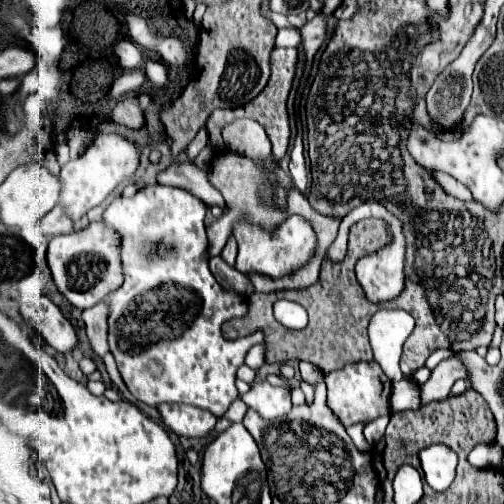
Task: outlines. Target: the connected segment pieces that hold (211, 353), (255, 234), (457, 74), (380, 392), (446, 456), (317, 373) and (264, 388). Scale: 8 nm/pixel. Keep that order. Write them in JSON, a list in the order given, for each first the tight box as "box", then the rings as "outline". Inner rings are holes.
[{"box":[103,186,263,416],"outline":[[[147,186],[133,198],[115,198],[103,214],[103,222],[123,236],[123,270],[125,282],[119,290],[107,296],[111,304],[109,314],[109,348],[117,360],[119,372],[129,392],[159,406],[163,402],[183,402],[223,416],[229,404],[239,396],[235,388],[235,372],[243,364],[251,346],[261,344],[263,338],[237,338],[227,340],[221,334],[221,324],[231,318],[247,314],[245,298],[227,294],[209,272],[207,234],[204,218],[207,206],[197,196],[169,186]],[[147,336],[175,336],[159,340],[147,348]]]},{"box":[237,216,317,278],"outline":[[[287,216],[279,226],[273,230],[263,230],[263,226],[251,226],[251,224],[237,224],[237,270],[243,274],[263,274],[269,278],[283,278],[289,274],[295,274],[301,270],[311,256],[315,256],[317,250],[317,236],[303,216]]]},{"box":[427,22,492,130],"outline":[[[480,22],[479,28],[475,30],[473,38],[467,42],[467,46],[461,52],[461,56],[439,74],[439,78],[435,80],[435,84],[427,92],[427,112],[429,112],[431,120],[433,120],[433,124],[439,126],[439,128],[443,128],[443,130],[451,130],[453,126],[461,124],[463,114],[465,114],[465,110],[467,110],[467,106],[471,102],[471,92],[473,92],[473,80],[471,80],[471,76],[473,76],[475,62],[481,58],[492,44],[492,39],[487,30],[488,23],[490,22]]]},{"box":[327,362,391,428],"outline":[[[357,362],[357,364],[347,364],[341,370],[329,372],[327,378],[327,406],[331,412],[339,418],[345,428],[353,424],[369,424],[377,420],[379,416],[389,416],[389,400],[391,400],[391,380],[381,372],[381,368],[375,362]]]},{"box":[419,444,458,492],"outline":[[[433,444],[419,452],[425,482],[437,490],[445,492],[455,478],[458,455],[445,444]]]},{"box":[299,362,325,386],"outline":[[[299,362],[299,370],[301,370],[301,378],[303,378],[305,382],[309,382],[311,386],[315,386],[315,384],[325,376],[319,366],[309,364],[309,362]]]},{"box":[240,382,291,420],"outline":[[[255,382],[251,390],[240,395],[240,398],[265,420],[279,420],[291,410],[291,392],[285,388],[275,388],[267,382]]]}]

